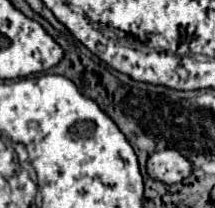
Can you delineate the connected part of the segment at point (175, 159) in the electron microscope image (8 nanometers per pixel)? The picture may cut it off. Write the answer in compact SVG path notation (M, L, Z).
M165 149L149 157L147 171L151 177L163 183L179 183L193 173L193 163L187 157L183 157L177 149Z

